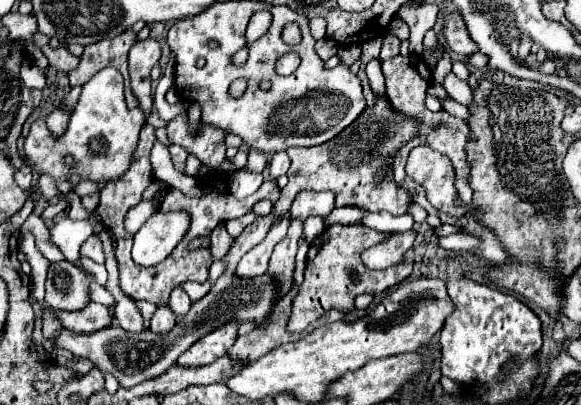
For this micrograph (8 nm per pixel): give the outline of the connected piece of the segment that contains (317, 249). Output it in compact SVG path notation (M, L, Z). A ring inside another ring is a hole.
M336 225L336 227L328 227L310 247L308 251L308 265L306 265L306 273L304 273L304 283L294 299L294 307L292 307L292 315L288 321L288 331L304 331L310 323L314 323L320 315L324 315L328 309L338 309L344 313L354 311L354 299L360 293L382 293L390 287L394 287L396 283L404 281L410 273L412 273L412 255L408 255L408 259L392 269L384 269L384 271L372 271L368 267L364 267L360 255L362 251L382 243L386 239L386 233L380 233L376 229L370 227L344 227L344 225Z

